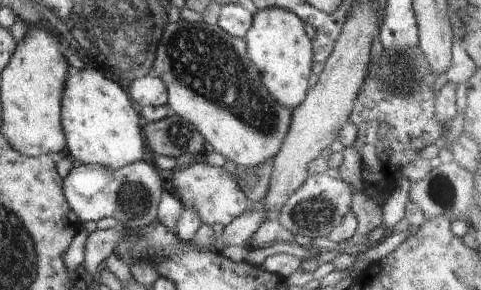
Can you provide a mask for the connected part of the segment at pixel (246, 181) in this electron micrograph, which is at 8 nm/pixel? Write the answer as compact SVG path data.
M269 158L257 168L247 168L247 166L237 165L231 161L224 164L225 170L232 174L235 182L239 184L245 196L252 202L260 202L269 190L271 171L273 170L274 158Z

